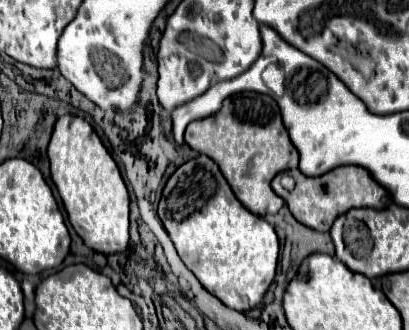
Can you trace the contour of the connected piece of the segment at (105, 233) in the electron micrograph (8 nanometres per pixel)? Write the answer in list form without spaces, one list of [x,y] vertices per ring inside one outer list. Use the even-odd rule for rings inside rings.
[[[60,116],[48,144],[50,172],[68,212],[68,220],[84,244],[102,254],[128,248],[130,240],[130,196],[118,164],[102,144],[94,128],[80,116]]]

